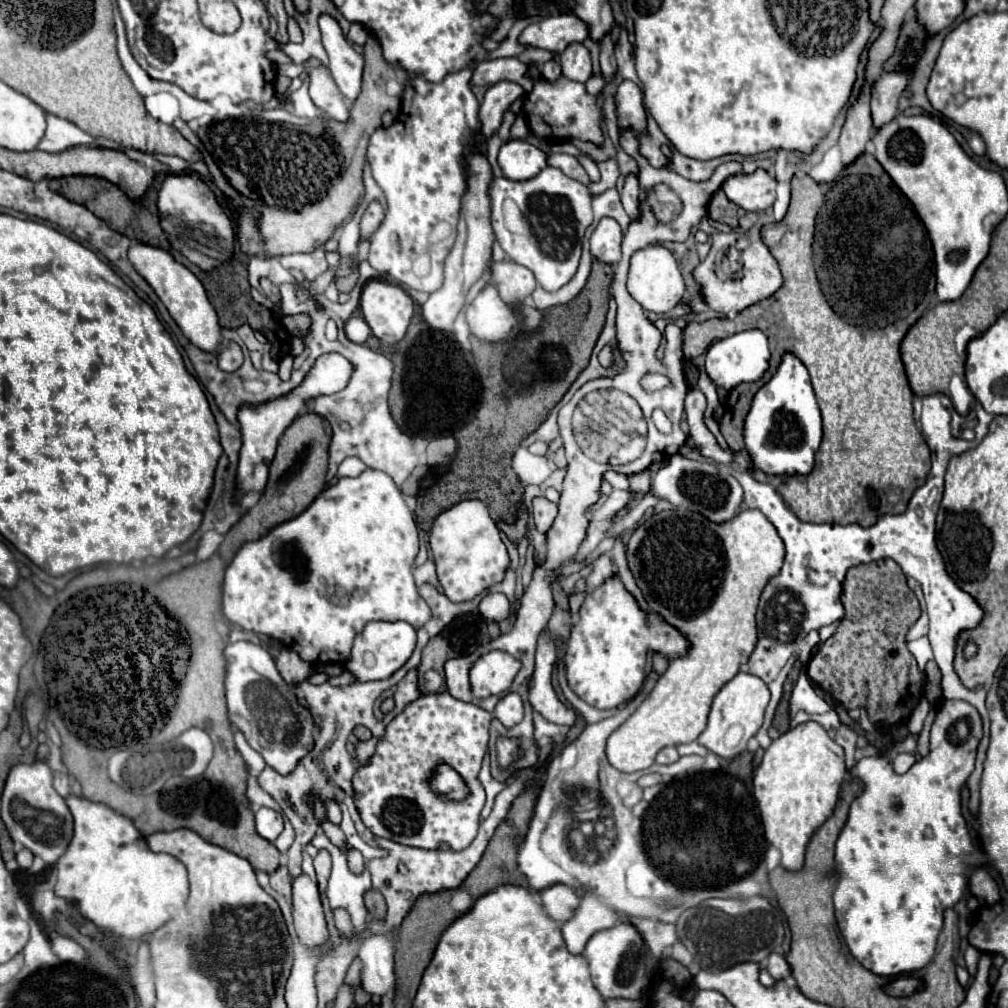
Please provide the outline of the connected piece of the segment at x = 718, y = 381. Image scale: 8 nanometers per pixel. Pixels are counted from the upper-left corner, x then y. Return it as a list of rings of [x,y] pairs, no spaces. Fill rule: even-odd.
[[[742,331],[726,339],[714,341],[706,351],[706,371],[708,377],[714,381],[714,385],[720,385],[724,389],[734,389],[740,383],[752,383],[762,377],[762,373],[768,369],[770,361],[770,349],[768,339],[762,331]]]

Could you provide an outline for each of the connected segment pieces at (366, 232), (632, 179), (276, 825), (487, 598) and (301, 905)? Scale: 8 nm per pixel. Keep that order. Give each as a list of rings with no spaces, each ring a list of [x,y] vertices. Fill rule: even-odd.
[[[378,201],[370,203],[368,209],[364,211],[364,217],[362,217],[362,223],[360,223],[360,241],[366,241],[372,237],[372,233],[380,227],[384,219],[384,209]]]
[[[628,175],[626,177],[626,183],[624,183],[624,189],[622,189],[622,205],[628,213],[628,217],[632,221],[636,221],[640,217],[640,187],[638,187],[638,179],[636,175]]]
[[[260,807],[258,813],[256,813],[256,831],[260,837],[268,839],[268,841],[274,841],[284,829],[284,823],[282,823],[282,815],[276,813],[274,809],[268,809],[268,807]]]
[[[486,593],[480,601],[480,613],[484,619],[502,621],[510,615],[510,601],[504,593]]]
[[[306,873],[298,875],[292,881],[292,899],[294,899],[292,917],[300,941],[310,947],[326,943],[328,929],[326,929],[318,887]]]

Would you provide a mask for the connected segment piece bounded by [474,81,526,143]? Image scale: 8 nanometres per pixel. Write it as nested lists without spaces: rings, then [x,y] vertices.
[[[498,81],[494,83],[486,95],[484,101],[480,105],[480,121],[482,121],[482,131],[478,133],[478,137],[474,139],[474,143],[484,141],[486,137],[490,137],[494,131],[498,131],[500,123],[502,123],[502,115],[508,111],[510,103],[516,101],[518,97],[522,97],[526,91],[522,89],[522,85],[512,83],[512,81]]]

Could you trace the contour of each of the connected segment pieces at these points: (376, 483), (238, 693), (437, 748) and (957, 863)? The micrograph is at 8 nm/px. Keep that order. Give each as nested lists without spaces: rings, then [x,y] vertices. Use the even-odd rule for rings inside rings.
[[[366,469],[360,477],[340,477],[336,481],[336,485],[330,485],[328,489],[324,489],[318,495],[318,499],[304,513],[300,513],[298,517],[294,517],[290,521],[280,523],[278,527],[268,531],[258,541],[248,541],[248,543],[242,545],[242,549],[236,553],[236,557],[232,559],[232,563],[226,569],[226,577],[224,577],[224,585],[222,585],[224,615],[234,625],[238,625],[246,631],[262,633],[262,635],[268,635],[272,639],[282,641],[286,647],[296,651],[302,661],[308,661],[312,665],[320,665],[320,663],[346,665],[346,659],[350,659],[352,641],[364,629],[366,623],[370,623],[370,621],[406,621],[414,629],[428,623],[430,607],[420,597],[420,593],[414,585],[414,577],[412,577],[412,563],[414,563],[416,555],[418,555],[418,529],[416,529],[416,523],[412,519],[412,513],[410,513],[408,505],[404,503],[402,491],[396,487],[396,483],[390,479],[390,475],[386,475],[382,471]]]
[[[250,641],[228,643],[224,647],[224,659],[226,659],[224,687],[226,687],[230,721],[246,735],[250,747],[264,757],[266,765],[270,765],[282,775],[288,775],[314,745],[312,741],[314,723],[310,719],[310,713],[298,705],[296,697],[290,693],[288,685],[280,677],[274,659],[260,645],[254,645]],[[258,719],[262,719],[262,723]]]
[[[432,693],[432,695],[422,695],[414,703],[410,703],[388,727],[386,735],[380,739],[376,753],[372,761],[364,767],[360,767],[354,775],[354,791],[356,791],[356,807],[360,807],[360,817],[364,825],[378,837],[392,839],[402,845],[412,845],[412,847],[422,847],[422,849],[466,849],[480,825],[480,811],[484,807],[486,793],[478,781],[478,771],[482,765],[482,757],[488,749],[488,727],[492,721],[492,713],[472,705],[454,699],[448,693]],[[438,765],[450,765],[458,775],[462,775],[466,787],[468,787],[468,797],[462,801],[454,799],[442,799],[440,793],[430,789],[430,781],[434,775],[434,769]]]
[[[942,699],[930,731],[930,751],[904,775],[894,773],[884,757],[862,757],[848,769],[852,777],[864,781],[864,791],[852,801],[848,821],[836,841],[836,871],[840,879],[834,891],[834,907],[838,929],[850,953],[874,975],[900,977],[926,967],[934,957],[944,909],[954,907],[962,899],[972,869],[988,861],[972,845],[960,805],[960,791],[974,771],[980,737],[982,719],[978,711],[970,703]],[[942,895],[950,895],[952,903],[944,903]]]

